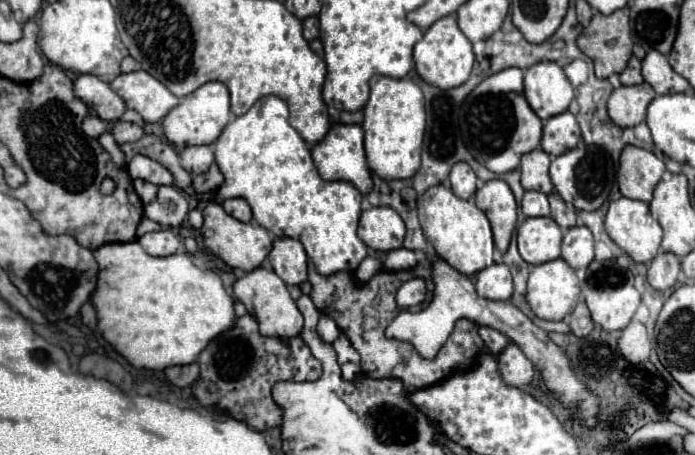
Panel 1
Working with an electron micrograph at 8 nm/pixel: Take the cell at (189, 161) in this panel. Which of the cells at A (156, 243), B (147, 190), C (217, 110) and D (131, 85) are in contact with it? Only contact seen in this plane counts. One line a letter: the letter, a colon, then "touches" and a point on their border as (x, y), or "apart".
A: apart
B: apart
C: touches (195, 145)
D: apart

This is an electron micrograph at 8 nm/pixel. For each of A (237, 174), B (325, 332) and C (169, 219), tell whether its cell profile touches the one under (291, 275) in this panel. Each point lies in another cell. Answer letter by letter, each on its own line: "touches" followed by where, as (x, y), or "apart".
A: touches (299, 242)
B: apart
C: apart

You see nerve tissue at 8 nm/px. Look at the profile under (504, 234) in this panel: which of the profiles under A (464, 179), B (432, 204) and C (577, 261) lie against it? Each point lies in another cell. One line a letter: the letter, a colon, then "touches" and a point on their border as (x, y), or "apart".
A: touches (476, 190)
B: touches (484, 213)
C: apart

